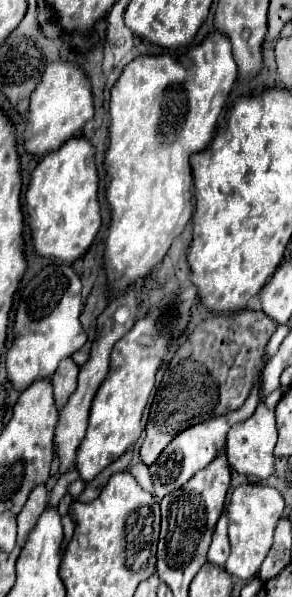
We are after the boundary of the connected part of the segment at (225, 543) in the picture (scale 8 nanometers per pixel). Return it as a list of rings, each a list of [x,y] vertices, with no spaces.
[[[227,510],[221,514],[219,522],[217,522],[217,528],[213,532],[213,542],[209,546],[209,554],[207,554],[207,560],[217,564],[217,566],[223,566],[227,556],[229,556],[229,536],[227,536]]]

